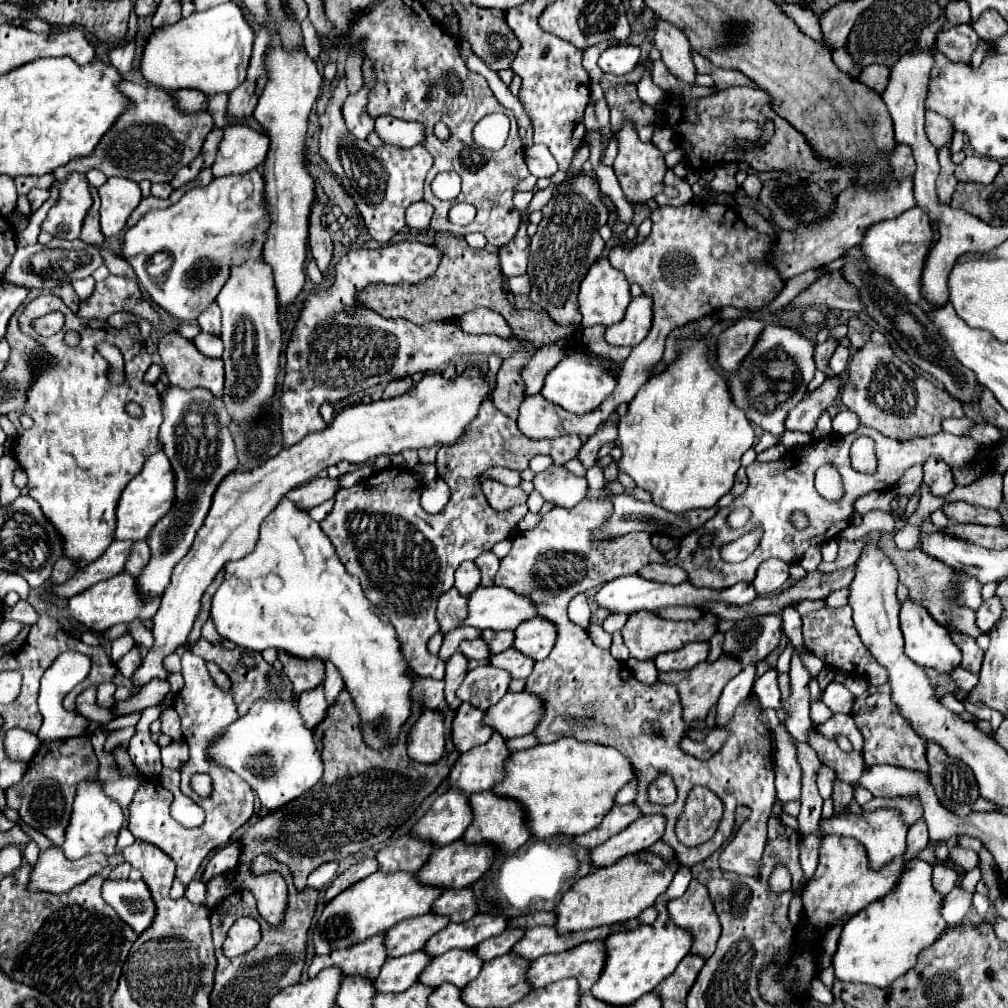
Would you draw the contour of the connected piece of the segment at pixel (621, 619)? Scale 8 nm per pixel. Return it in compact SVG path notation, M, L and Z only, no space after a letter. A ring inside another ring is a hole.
M630 613L610 614L603 622L602 628L607 633L612 634L617 630L621 630L625 625Z

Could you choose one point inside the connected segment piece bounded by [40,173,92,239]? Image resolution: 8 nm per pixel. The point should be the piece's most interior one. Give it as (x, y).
(64, 220)

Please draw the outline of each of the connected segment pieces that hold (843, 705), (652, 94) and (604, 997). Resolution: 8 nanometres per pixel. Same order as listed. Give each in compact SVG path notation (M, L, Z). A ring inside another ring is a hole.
M832 681L826 691L822 693L822 701L824 705L832 711L832 713L850 713L854 697L852 693L838 681Z
M644 69L642 77L640 77L640 81L638 81L638 95L640 95L640 99L642 99L644 103L648 103L648 105L656 105L656 103L662 99L662 89L654 85L650 69Z
M681 866L668 889L656 899L656 909L660 913L656 923L646 925L646 927L636 927L632 931L612 933L604 939L604 949L606 949L604 969L602 969L600 979L596 981L596 985L592 985L592 989L590 989L590 993L598 1001L604 1001L604 1003L614 1005L614 1007L632 1005L644 993L650 993L662 979L666 979L676 969L676 965L690 953L692 935L686 929L676 927L668 919L666 903L681 897L687 890L691 880L691 869Z

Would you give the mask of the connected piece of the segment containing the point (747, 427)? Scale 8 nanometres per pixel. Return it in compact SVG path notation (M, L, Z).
M678 339L680 355L662 375L648 379L628 405L628 413L620 419L620 435L616 445L622 449L618 469L628 473L634 483L652 495L652 503L672 513L688 509L710 509L718 499L730 493L740 457L752 447L754 431L742 409L732 405L726 379L708 361L704 339Z

